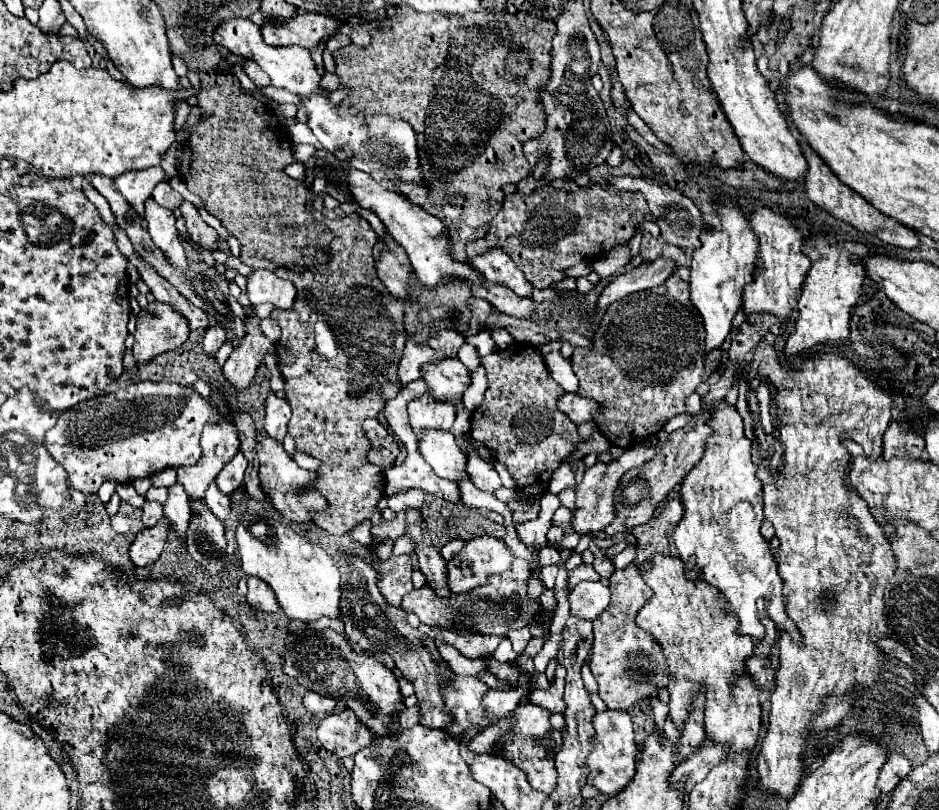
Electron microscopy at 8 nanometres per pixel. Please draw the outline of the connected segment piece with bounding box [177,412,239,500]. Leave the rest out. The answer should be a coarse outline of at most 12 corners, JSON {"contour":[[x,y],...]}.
{"contour":[[225,420],[203,430],[203,456],[193,468],[177,468],[177,482],[193,500],[239,450]]}

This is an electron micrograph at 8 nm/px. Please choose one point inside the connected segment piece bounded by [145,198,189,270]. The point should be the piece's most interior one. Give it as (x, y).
(161, 221)

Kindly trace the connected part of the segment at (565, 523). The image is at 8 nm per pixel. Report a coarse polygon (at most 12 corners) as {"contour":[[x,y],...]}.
{"contour":[[559,506],[553,516],[553,524],[563,526],[569,532],[571,510]]}

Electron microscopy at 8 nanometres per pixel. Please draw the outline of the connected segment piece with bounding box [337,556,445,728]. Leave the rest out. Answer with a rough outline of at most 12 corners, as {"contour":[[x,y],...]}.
{"contour":[[339,558],[341,620],[415,686],[421,720],[443,728],[445,676],[431,638],[381,600],[373,568]]}

